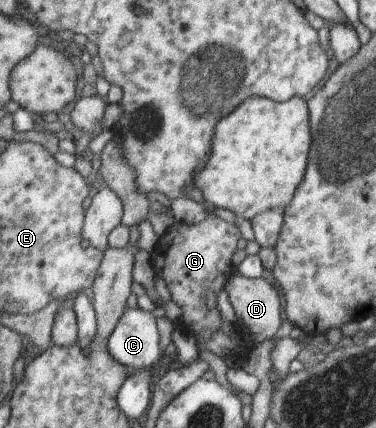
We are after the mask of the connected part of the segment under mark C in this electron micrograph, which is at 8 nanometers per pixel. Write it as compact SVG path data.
M135 306L125 308L121 318L122 324L114 327L107 338L107 352L123 367L142 369L142 366L152 366L162 354L155 317L150 311Z

